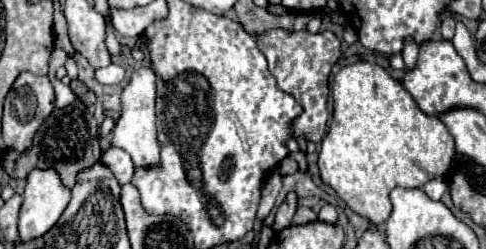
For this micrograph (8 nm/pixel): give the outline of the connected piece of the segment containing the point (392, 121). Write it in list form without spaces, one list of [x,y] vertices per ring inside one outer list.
[[[357,61],[343,67],[333,79],[333,111],[329,131],[323,137],[318,154],[321,177],[335,193],[359,215],[367,217],[371,223],[383,225],[393,205],[389,203],[389,193],[395,187],[423,187],[429,179],[445,175],[451,169],[455,156],[455,142],[447,127],[437,117],[425,115],[413,97],[395,81],[383,67],[369,61]]]

